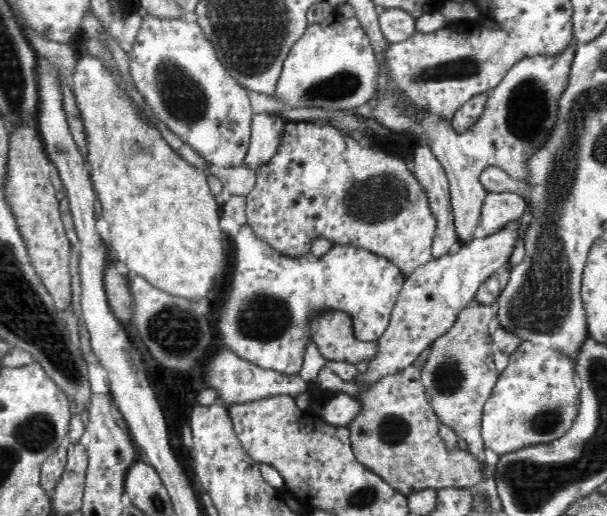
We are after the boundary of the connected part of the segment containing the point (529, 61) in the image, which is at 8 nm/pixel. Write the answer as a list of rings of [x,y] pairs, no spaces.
[[[574,38],[558,55],[526,56],[516,62],[500,83],[486,92],[487,107],[467,132],[459,134],[448,120],[435,113],[426,110],[417,113],[415,133],[420,141],[430,146],[449,179],[454,225],[462,244],[478,236],[484,203],[484,187],[478,184],[481,171],[490,166],[499,167],[515,180],[528,181],[526,161],[540,151],[552,135],[558,117],[558,101],[568,85],[579,44]]]

